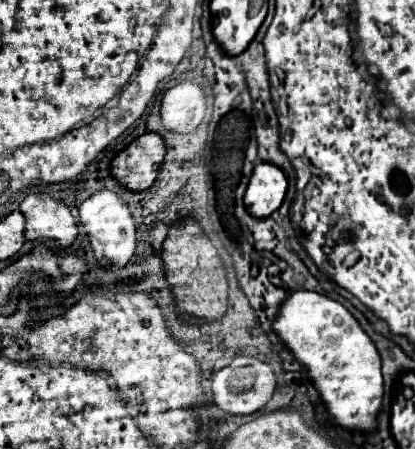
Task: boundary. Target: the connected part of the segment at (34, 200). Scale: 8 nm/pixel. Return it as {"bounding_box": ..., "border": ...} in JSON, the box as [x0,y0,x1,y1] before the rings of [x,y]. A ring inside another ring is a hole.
{"bounding_box":[19,193,77,247],"border":[[[31,193],[19,205],[19,211],[25,217],[25,239],[41,241],[53,239],[61,247],[69,247],[77,237],[77,223],[71,211],[41,193]]]}

